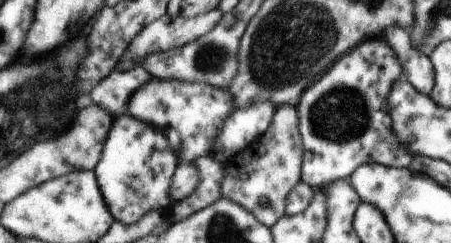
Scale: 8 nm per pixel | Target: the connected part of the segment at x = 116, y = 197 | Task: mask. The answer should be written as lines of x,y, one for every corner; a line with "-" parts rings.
124,113
114,116
101,161
93,170
98,171
98,179
102,179
102,187
106,187
106,199
110,199
110,207
114,207
114,219
133,224
148,211
165,214
172,210
175,202
170,197
170,185
179,165
180,158
160,129

